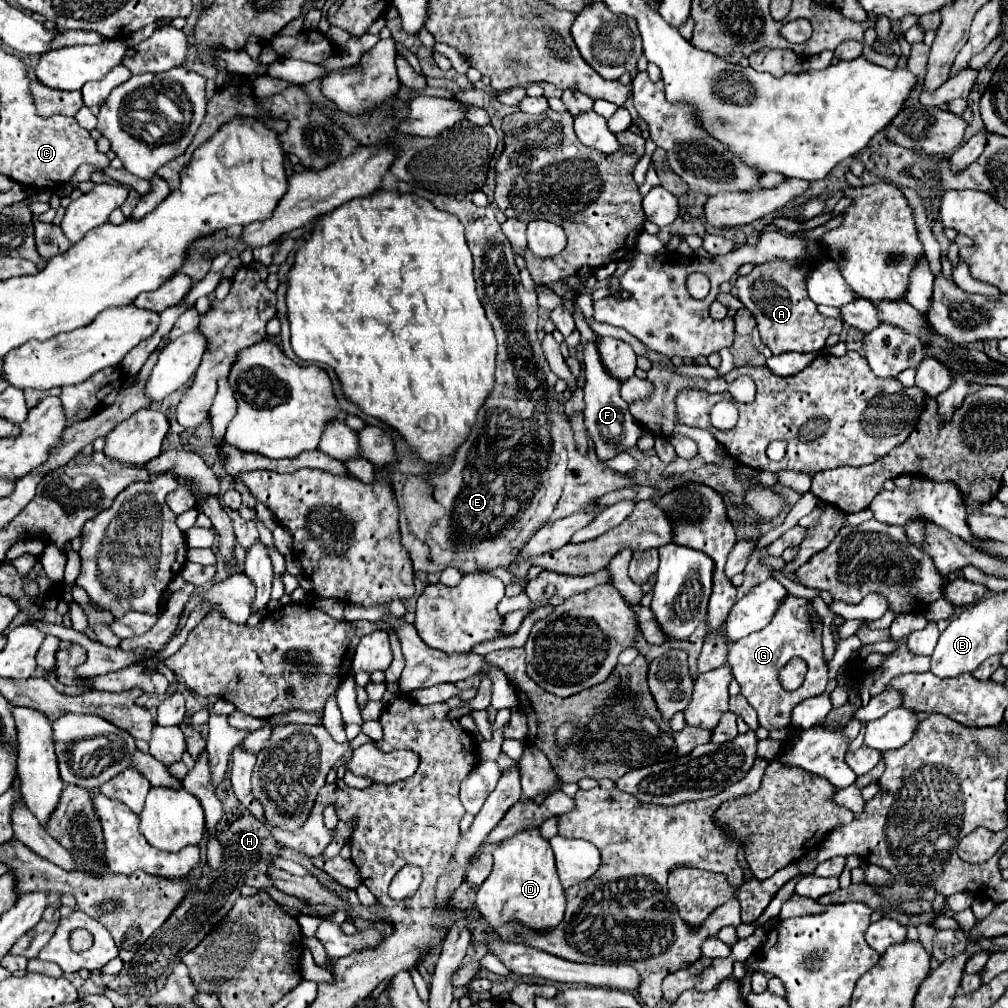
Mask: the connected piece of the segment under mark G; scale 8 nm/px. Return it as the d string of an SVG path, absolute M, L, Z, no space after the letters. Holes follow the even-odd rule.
M788 596L788 600L784 600L784 604L778 608L768 628L746 636L744 640L732 642L728 652L728 664L740 684L740 692L758 712L760 726L770 732L788 728L794 706L810 696L822 694L828 684L828 666L822 656L822 620L806 598ZM796 656L808 664L808 672L804 684L798 690L790 692L780 688L778 674Z

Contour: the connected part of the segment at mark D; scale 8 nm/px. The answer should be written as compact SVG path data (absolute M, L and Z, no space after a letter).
M528 828L502 840L494 850L494 868L478 890L478 910L492 926L502 926L518 920L534 930L546 930L564 918L564 890L558 880L554 852L548 840L542 838L540 828Z

